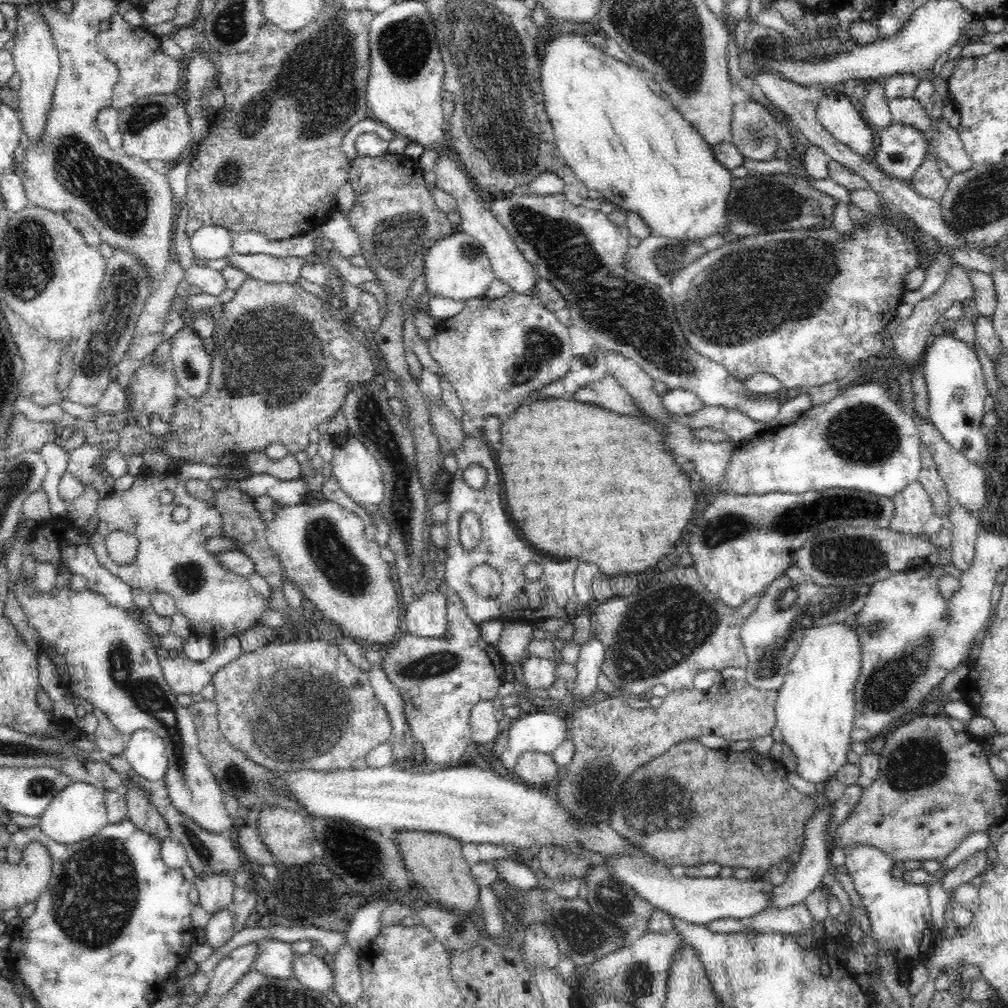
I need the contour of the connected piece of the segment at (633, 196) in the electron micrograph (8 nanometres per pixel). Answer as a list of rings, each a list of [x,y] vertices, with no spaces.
[[[583,31],[581,34],[560,34],[560,36],[556,36],[554,41],[548,42],[546,46],[544,46],[544,50],[542,50],[543,63],[540,64],[540,77],[542,77],[542,90],[544,95],[545,102],[545,111],[547,112],[548,118],[550,119],[553,133],[556,138],[556,145],[560,155],[564,158],[564,162],[573,170],[575,177],[578,178],[584,185],[587,186],[589,190],[597,190],[602,194],[602,198],[606,198],[607,202],[612,202],[614,204],[618,204],[618,209],[621,211],[632,210],[637,215],[640,215],[640,218],[644,219],[644,222],[648,224],[650,227],[651,234],[654,236],[661,236],[665,239],[678,239],[682,241],[692,241],[694,243],[703,243],[706,238],[710,238],[710,236],[723,236],[724,240],[729,240],[734,238],[733,235],[729,233],[727,230],[728,219],[726,218],[726,205],[727,205],[727,196],[731,189],[731,184],[734,178],[732,179],[732,175],[730,175],[730,170],[724,168],[721,162],[715,157],[714,153],[712,153],[712,146],[708,145],[708,142],[704,141],[704,138],[701,137],[700,133],[688,122],[681,114],[666,100],[662,98],[661,95],[655,94],[646,83],[646,79],[644,79],[643,72],[640,70],[636,70],[636,68],[632,68],[632,66],[628,66],[628,64],[622,63],[620,60],[604,54],[601,52],[598,46],[594,46],[594,44],[590,44],[590,42],[586,42],[583,38]]]

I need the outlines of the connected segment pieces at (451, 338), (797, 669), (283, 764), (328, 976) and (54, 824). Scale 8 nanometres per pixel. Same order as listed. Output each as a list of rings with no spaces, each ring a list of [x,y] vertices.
[[[510,291],[501,298],[490,299],[484,294],[467,300],[465,307],[456,314],[456,316],[439,321],[437,333],[432,338],[429,338],[427,347],[431,352],[432,358],[440,365],[440,370],[442,370],[443,375],[448,378],[450,384],[452,384],[452,388],[454,388],[456,396],[459,398],[464,413],[470,417],[486,418],[487,416],[496,416],[505,418],[514,412],[516,408],[522,406],[532,391],[538,391],[539,388],[547,387],[559,381],[563,376],[566,376],[566,373],[570,371],[570,362],[572,362],[573,359],[572,348],[574,346],[570,344],[568,327],[556,318],[555,312],[542,306],[532,295],[523,295]]]
[[[832,624],[806,630],[798,650],[788,662],[788,672],[782,686],[777,690],[775,706],[776,726],[782,733],[782,740],[788,744],[798,759],[796,773],[812,782],[819,789],[828,780],[834,780],[837,771],[847,763],[850,750],[850,734],[854,720],[855,682],[861,671],[861,648],[859,634],[846,624]]]
[[[317,639],[316,642],[268,643],[268,646],[259,647],[255,651],[242,652],[232,662],[228,662],[213,673],[211,684],[215,688],[213,701],[218,707],[219,727],[225,738],[234,748],[248,755],[248,758],[252,759],[255,764],[264,766],[270,771],[287,772],[292,769],[314,769],[318,772],[330,773],[337,769],[352,769],[354,760],[365,757],[376,746],[388,742],[389,733],[392,732],[392,723],[388,718],[388,711],[376,698],[369,673],[359,669],[346,659],[346,655],[338,649],[338,645],[334,644],[332,639],[328,642],[324,642],[324,639]]]
[[[319,950],[303,955],[294,954],[293,970],[295,978],[306,988],[324,995],[324,992],[334,988],[333,971],[323,962]]]
[[[70,782],[62,792],[58,792],[53,797],[52,802],[48,804],[40,816],[38,825],[44,834],[60,844],[72,844],[86,840],[109,825],[105,793],[100,792],[98,787],[90,783]]]

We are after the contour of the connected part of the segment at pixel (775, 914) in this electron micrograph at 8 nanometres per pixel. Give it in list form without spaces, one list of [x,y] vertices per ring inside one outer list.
[[[804,903],[794,904],[788,906],[788,908],[768,908],[754,916],[750,917],[748,920],[744,920],[747,926],[745,932],[759,932],[764,933],[780,933],[780,934],[794,934],[794,932],[804,932],[814,926],[814,917],[808,911],[808,907]]]

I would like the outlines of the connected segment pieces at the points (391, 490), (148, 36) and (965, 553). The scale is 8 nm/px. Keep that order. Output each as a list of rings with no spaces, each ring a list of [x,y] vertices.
[[[374,380],[355,382],[347,385],[347,395],[343,402],[342,412],[347,419],[349,430],[365,444],[371,455],[376,457],[383,472],[385,498],[379,505],[379,512],[386,519],[390,528],[387,548],[396,555],[396,575],[402,604],[408,606],[412,600],[422,596],[432,588],[430,580],[424,578],[423,550],[425,521],[428,502],[422,482],[419,478],[414,431],[412,423],[406,425],[404,418],[392,413],[388,405],[390,394],[378,390]]]
[[[117,12],[109,19],[111,28],[97,34],[96,47],[104,57],[116,64],[118,72],[120,72],[119,80],[111,96],[111,107],[120,110],[121,108],[134,104],[136,100],[144,98],[144,96],[150,96],[152,94],[164,95],[176,92],[178,90],[178,74],[180,74],[178,68],[180,68],[180,64],[178,64],[178,60],[174,60],[174,58],[170,58],[170,55],[166,56],[162,52],[161,44],[158,44],[159,38],[154,34],[153,30],[146,30],[144,26],[131,26]]]
[[[952,503],[948,515],[943,515],[943,527],[949,529],[951,563],[962,572],[968,571],[975,558],[975,543],[978,533],[978,518],[968,513],[964,507]]]

